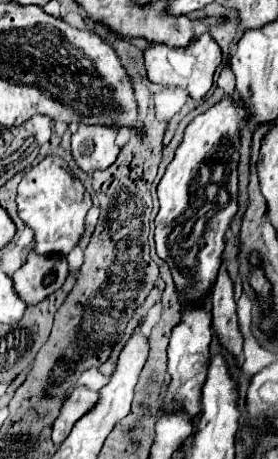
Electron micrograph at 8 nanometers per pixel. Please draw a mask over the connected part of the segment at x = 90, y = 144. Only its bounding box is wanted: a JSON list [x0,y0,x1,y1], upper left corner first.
[72,125,120,173]

